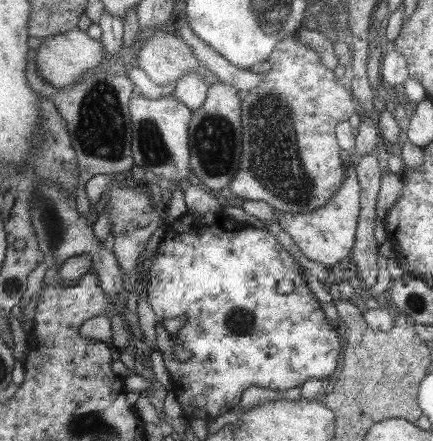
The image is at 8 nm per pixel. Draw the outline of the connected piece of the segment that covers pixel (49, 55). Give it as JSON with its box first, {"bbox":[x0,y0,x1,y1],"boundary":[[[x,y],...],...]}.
{"bbox":[35,27,106,89],"boundary":[[[78,27],[42,41],[35,60],[38,64],[38,73],[57,89],[70,87],[98,66],[106,65],[105,47],[102,41],[90,38],[86,31],[78,29]]]}

